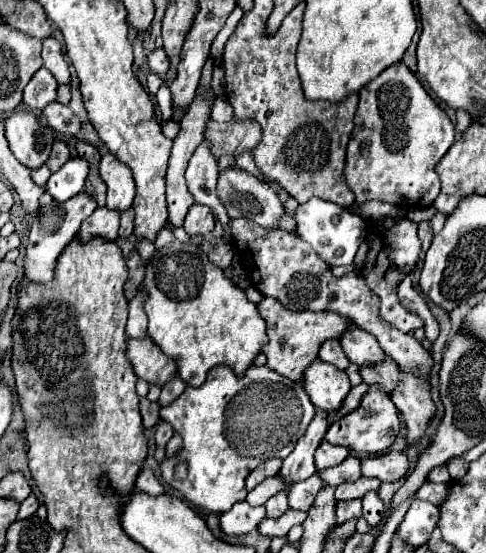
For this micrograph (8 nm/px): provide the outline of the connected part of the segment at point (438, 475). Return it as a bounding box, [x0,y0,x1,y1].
[427,465,450,483]

